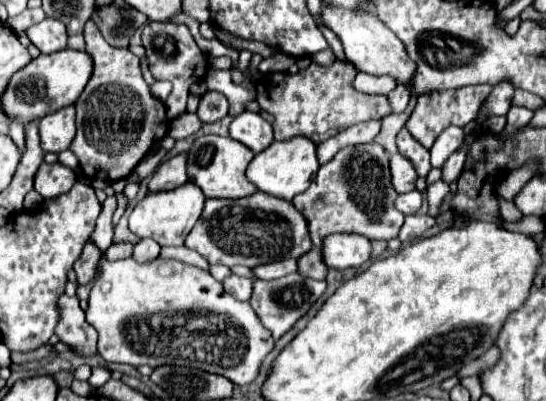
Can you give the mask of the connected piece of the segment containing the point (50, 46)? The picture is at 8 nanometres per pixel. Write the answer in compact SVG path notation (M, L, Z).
M46 17L38 25L32 25L26 31L26 35L32 41L32 45L36 45L40 49L40 53L62 51L62 49L66 49L66 41L68 41L64 23L56 23L56 19L50 19L50 17Z

